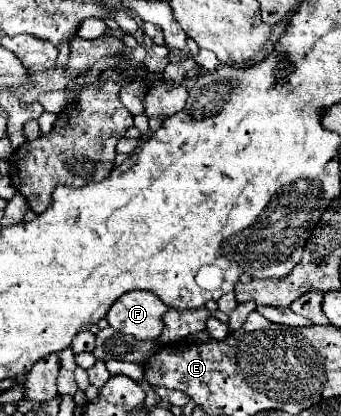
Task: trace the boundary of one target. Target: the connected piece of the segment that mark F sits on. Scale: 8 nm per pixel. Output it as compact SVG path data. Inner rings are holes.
M131 291L111 305L111 311L107 311L105 319L113 329L135 339L149 341L161 335L161 317L167 313L167 309L169 307L149 291Z

